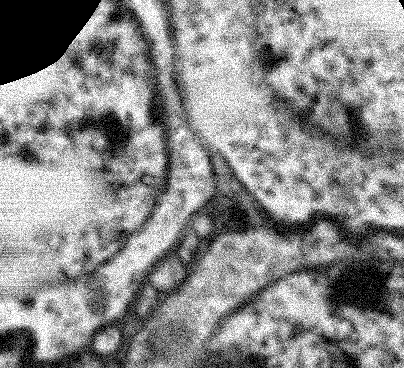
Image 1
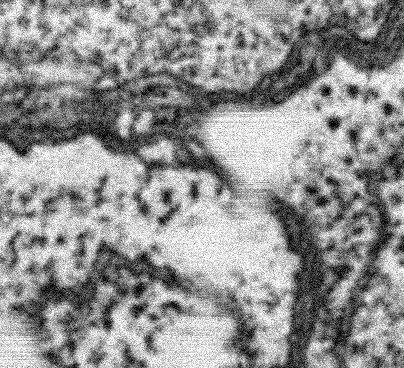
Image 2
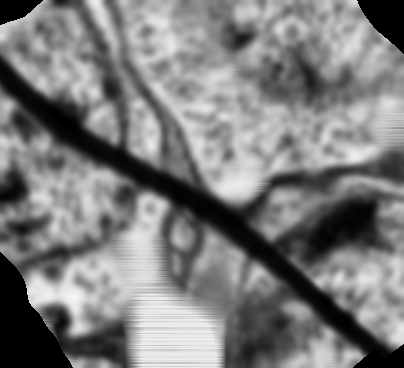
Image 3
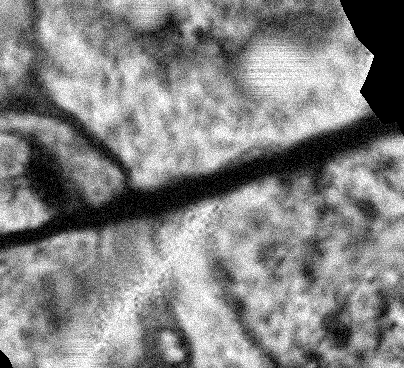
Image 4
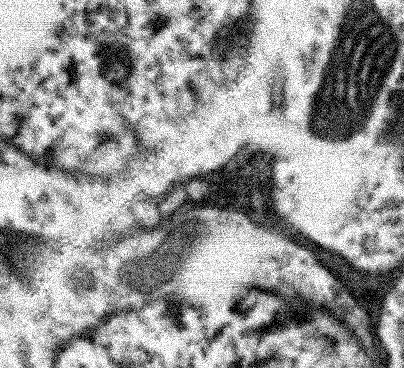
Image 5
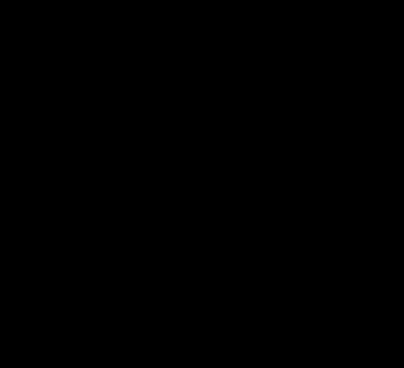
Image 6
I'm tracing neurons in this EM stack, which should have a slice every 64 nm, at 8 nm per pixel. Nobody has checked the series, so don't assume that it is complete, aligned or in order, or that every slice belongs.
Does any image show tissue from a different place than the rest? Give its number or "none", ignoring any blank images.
2

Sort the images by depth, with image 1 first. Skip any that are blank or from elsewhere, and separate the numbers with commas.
1, 3, 4, 5

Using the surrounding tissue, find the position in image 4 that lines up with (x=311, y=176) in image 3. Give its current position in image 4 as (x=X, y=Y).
(x=93, y=143)

